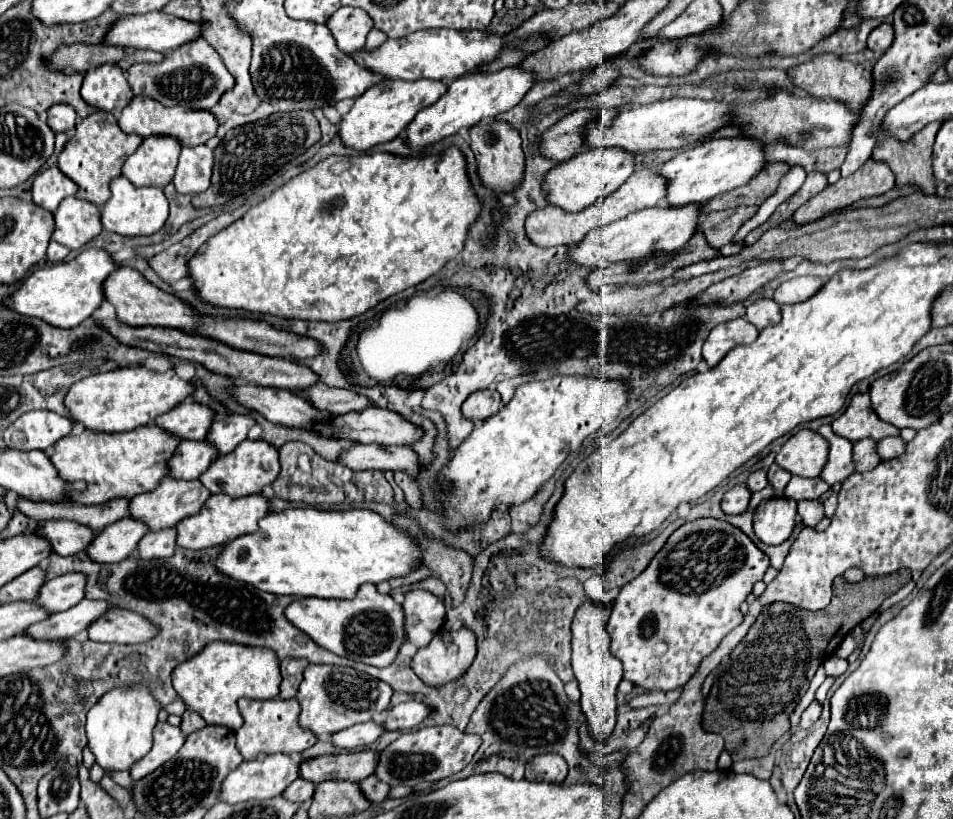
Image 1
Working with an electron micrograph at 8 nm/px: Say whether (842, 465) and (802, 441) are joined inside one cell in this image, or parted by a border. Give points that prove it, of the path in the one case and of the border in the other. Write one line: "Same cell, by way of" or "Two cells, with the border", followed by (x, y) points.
Two cells, with the border (817, 431), (822, 437), (825, 437), (828, 440), (828, 443), (830, 444), (829, 459), (820, 477)

